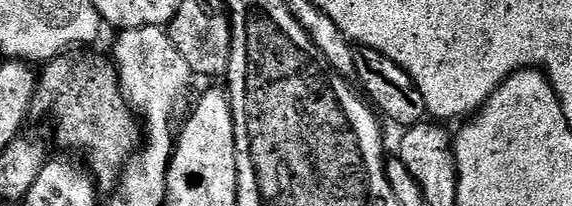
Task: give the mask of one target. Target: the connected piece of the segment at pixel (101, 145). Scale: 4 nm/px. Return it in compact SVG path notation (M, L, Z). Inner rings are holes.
M61 54L55 60L49 60L43 65L44 73L42 71L39 73L36 93L30 108L33 113L37 112L40 116L52 115L52 120L56 123L57 142L64 148L84 152L85 158L88 159L89 170L87 171L97 189L112 190L119 185L130 161L141 147L142 128L136 113L129 108L124 92L120 89L120 74L116 71L115 63L104 56L72 55L76 54Z

